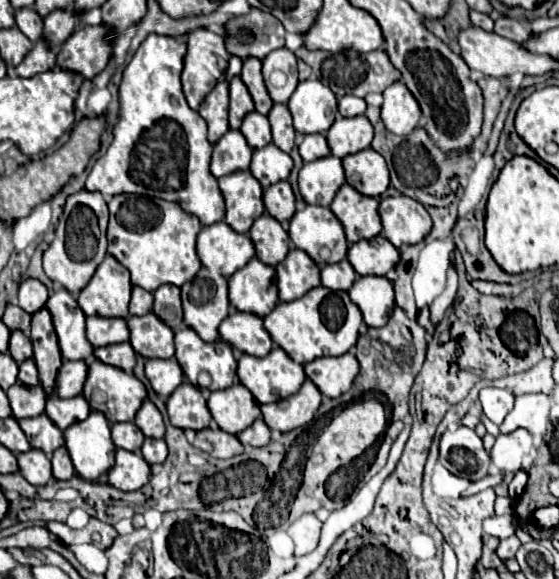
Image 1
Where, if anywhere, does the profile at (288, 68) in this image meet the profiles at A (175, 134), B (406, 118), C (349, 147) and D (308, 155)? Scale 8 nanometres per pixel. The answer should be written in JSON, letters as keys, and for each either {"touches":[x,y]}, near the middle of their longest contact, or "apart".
{"A":"apart","B":"apart","C":"apart","D":"apart"}

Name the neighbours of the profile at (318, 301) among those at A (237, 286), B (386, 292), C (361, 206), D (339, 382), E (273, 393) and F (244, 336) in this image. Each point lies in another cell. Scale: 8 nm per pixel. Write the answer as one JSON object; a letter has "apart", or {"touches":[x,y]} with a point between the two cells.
{"A":{"touches":[271,311]},"B":{"touches":[355,305]},"C":"apart","D":{"touches":[328,355]},"E":{"touches":[288,354]},"F":{"touches":[267,331]}}

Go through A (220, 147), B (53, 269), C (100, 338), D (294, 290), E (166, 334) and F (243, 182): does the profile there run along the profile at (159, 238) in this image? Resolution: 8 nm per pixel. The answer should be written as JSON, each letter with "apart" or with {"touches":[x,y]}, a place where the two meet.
{"A":"apart","B":{"touches":[107,240]},"C":"apart","D":"apart","E":"apart","F":"apart"}

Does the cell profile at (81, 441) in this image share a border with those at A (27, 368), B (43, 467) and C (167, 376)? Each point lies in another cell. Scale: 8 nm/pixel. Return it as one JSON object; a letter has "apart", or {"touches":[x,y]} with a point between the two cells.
{"A":"apart","B":"apart","C":"apart"}

